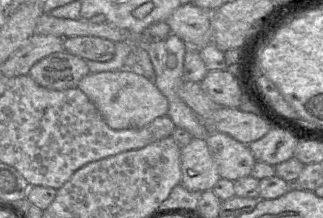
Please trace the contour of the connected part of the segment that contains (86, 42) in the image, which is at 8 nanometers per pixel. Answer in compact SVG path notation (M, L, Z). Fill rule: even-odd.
M75 36L64 38L64 51L97 62L110 61L115 55L114 42L95 36Z

